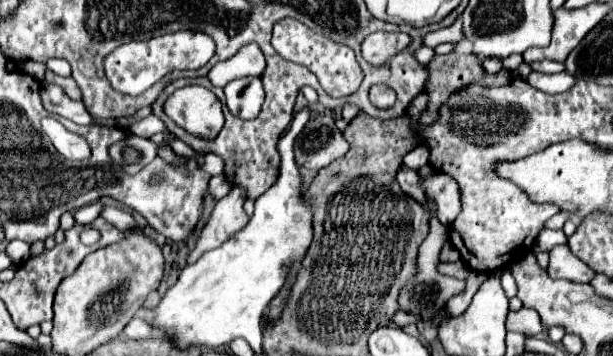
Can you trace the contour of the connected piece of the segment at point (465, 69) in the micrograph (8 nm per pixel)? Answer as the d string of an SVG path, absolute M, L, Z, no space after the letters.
M449 53L449 55L437 55L429 65L429 79L427 79L427 93L429 93L429 105L427 109L421 113L421 123L431 123L435 121L437 117L437 109L439 105L443 105L443 101L447 101L447 97L455 91L455 89L461 89L463 85L469 85L469 83L479 83L479 85L505 85L509 79L511 79L511 73L507 69L501 69L499 73L491 75L487 73L483 67L481 67L481 59L475 55L475 53L469 53L469 55L463 55L463 53Z

